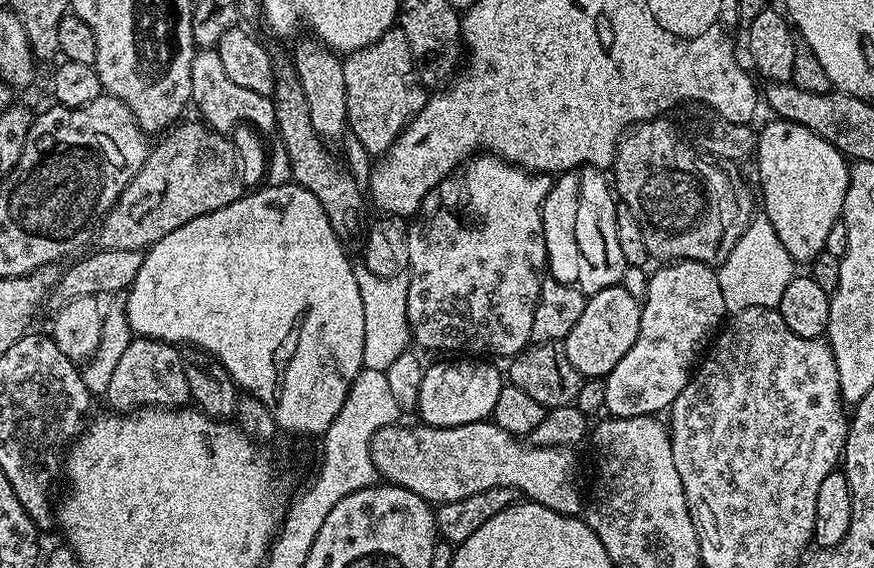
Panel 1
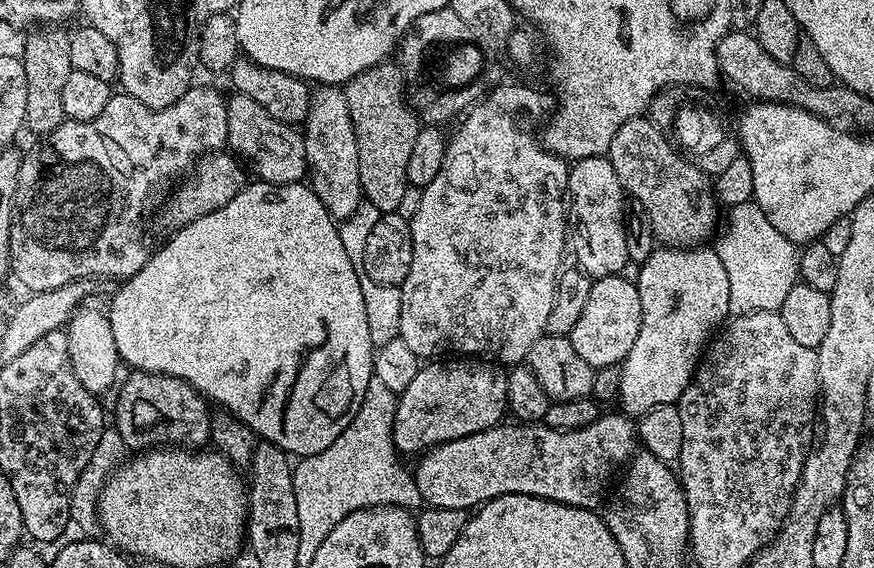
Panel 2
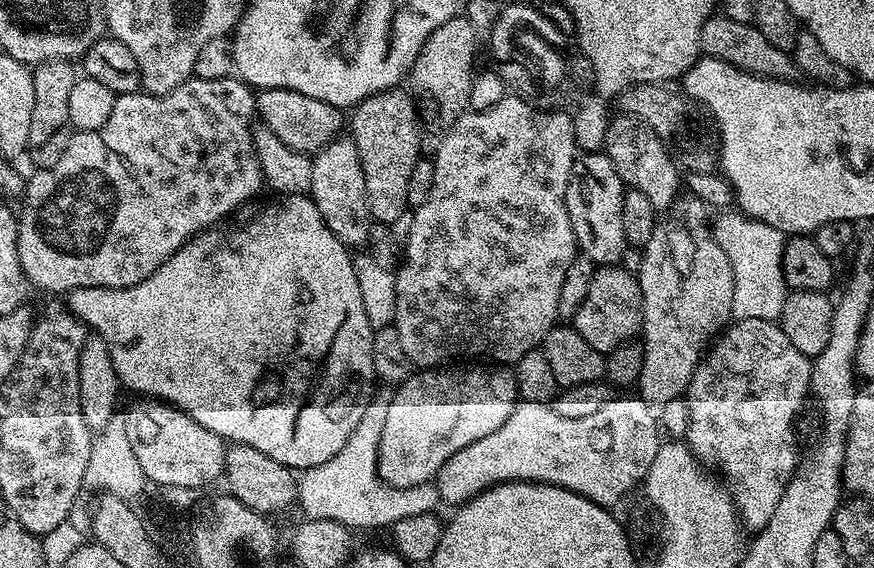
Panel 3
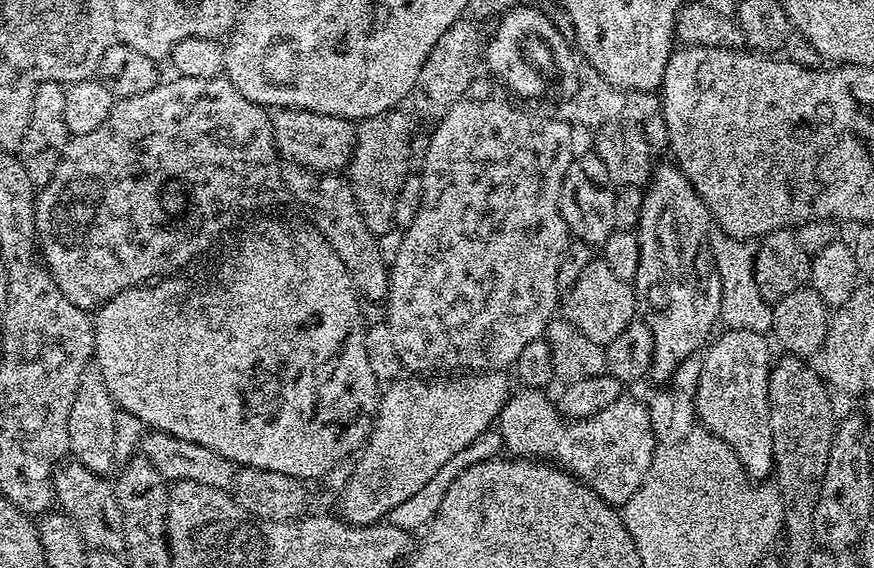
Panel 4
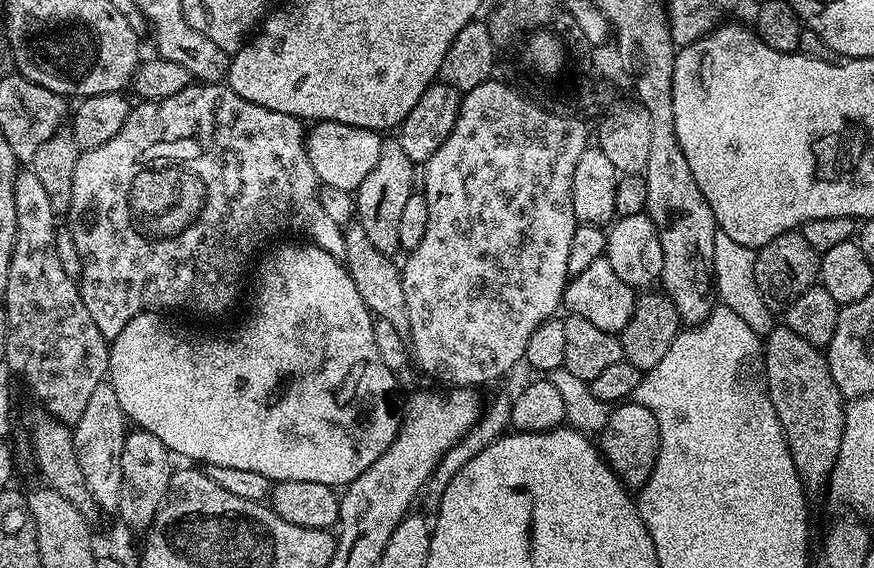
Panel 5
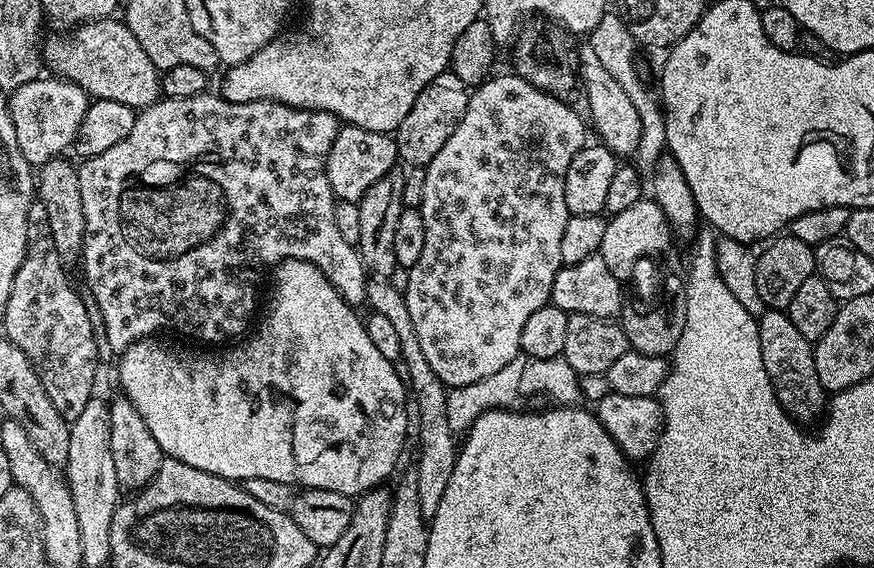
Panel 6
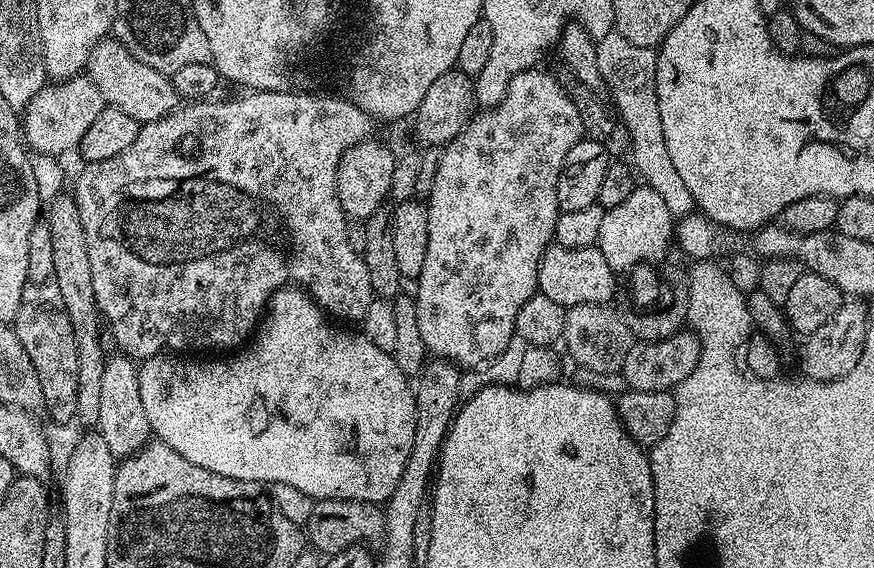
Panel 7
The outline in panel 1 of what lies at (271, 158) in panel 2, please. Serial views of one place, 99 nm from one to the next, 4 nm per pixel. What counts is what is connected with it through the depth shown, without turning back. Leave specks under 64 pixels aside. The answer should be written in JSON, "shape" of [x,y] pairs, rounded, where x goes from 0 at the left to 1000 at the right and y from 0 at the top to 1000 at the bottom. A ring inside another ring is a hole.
{"shape":[[[231,85],[222,95],[217,120],[220,146],[220,183],[230,197],[232,213],[247,232],[264,234],[273,218],[285,218],[295,232],[311,234],[316,224],[316,185],[311,169],[301,169],[292,158],[280,158],[271,151],[259,130],[254,102],[249,102],[246,85]]]}

